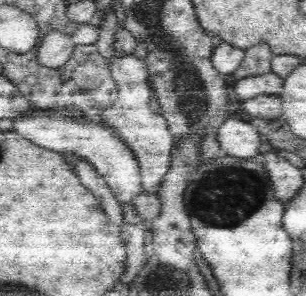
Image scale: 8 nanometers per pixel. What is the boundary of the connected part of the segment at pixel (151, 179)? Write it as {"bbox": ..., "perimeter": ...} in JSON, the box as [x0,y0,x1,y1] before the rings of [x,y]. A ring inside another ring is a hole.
{"bbox":[99,56,174,194],"perimeter":[[[114,56],[109,60],[109,64],[111,78],[118,86],[119,98],[109,108],[106,108],[99,118],[134,153],[141,174],[141,190],[148,194],[157,194],[158,187],[171,163],[174,139],[164,115],[154,114],[150,108],[150,100],[154,93],[149,82],[147,63],[145,60],[125,60],[122,57]]]}

